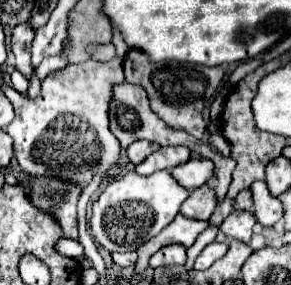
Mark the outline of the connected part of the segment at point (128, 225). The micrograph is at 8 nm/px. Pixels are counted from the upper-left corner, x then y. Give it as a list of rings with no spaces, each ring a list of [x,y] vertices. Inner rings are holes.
[[[128,171],[122,179],[116,179],[104,187],[100,197],[92,205],[90,231],[98,245],[114,251],[136,251],[138,245],[158,235],[178,215],[180,205],[190,193],[176,183],[170,171],[156,171],[148,177]]]

